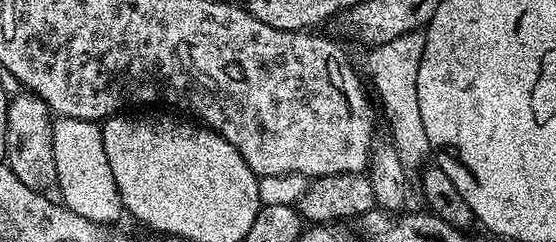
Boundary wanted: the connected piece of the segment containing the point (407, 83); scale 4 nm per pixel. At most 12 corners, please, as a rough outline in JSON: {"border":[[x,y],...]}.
{"border":[[426,34],[378,46],[369,73],[403,169],[433,155],[417,107]]}

